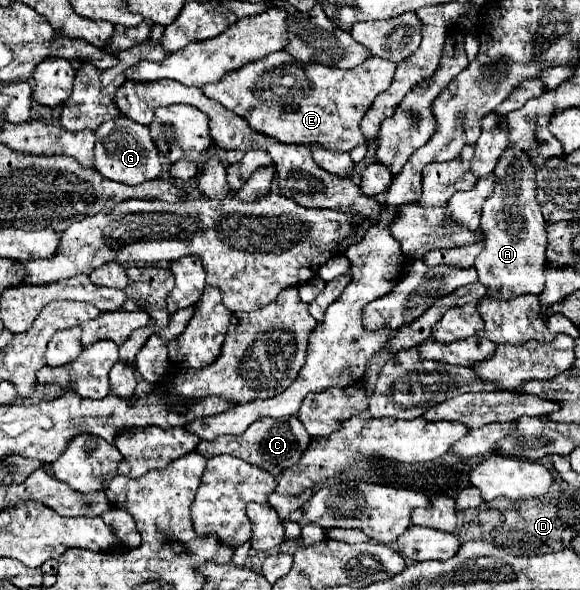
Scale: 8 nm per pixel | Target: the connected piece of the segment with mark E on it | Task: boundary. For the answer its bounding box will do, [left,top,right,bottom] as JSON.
[201,51,395,151]

